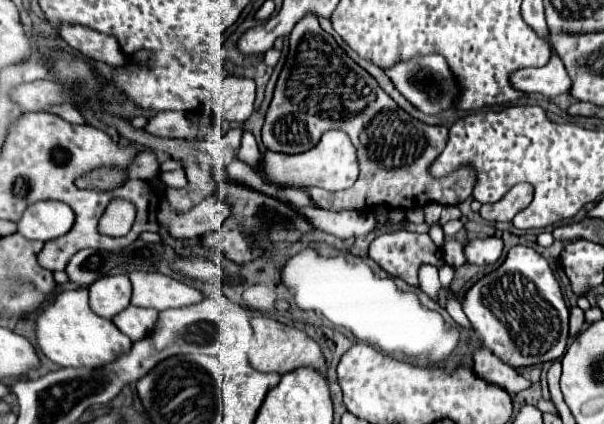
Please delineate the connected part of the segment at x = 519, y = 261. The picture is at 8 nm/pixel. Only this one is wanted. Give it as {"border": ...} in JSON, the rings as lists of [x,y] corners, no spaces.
{"border":[[[512,247],[504,263],[480,279],[470,291],[462,297],[462,309],[468,315],[474,331],[480,335],[482,345],[486,345],[496,357],[500,357],[510,367],[528,367],[528,365],[540,365],[556,361],[566,351],[568,341],[568,309],[564,305],[560,285],[548,265],[548,261],[536,253],[532,247]]]}

